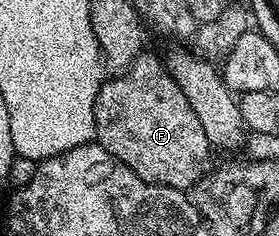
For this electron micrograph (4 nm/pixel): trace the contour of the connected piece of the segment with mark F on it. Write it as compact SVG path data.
M142 52L131 63L124 74L118 74L102 82L99 96L95 98L96 141L111 156L123 160L135 176L145 182L160 186L176 186L186 192L192 191L194 184L206 173L205 161L209 158L211 147L203 132L203 124L199 124L199 116L195 116L195 108L187 104L187 96L179 88L176 79L169 74L166 63L160 62L153 54Z

